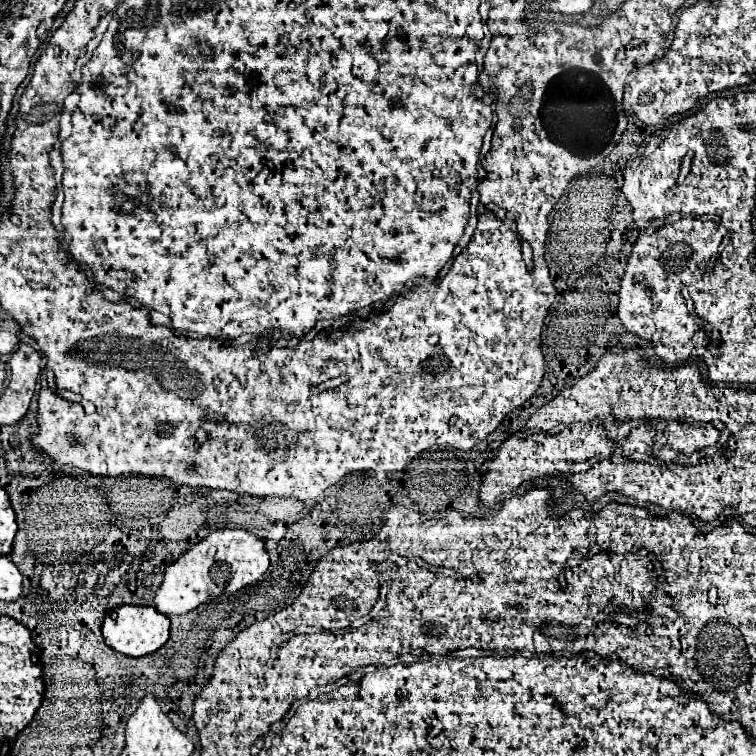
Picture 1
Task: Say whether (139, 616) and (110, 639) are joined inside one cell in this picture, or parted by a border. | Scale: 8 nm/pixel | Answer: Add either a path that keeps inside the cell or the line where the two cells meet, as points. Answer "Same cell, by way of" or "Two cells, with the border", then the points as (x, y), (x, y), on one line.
Same cell, by way of (128, 627)

